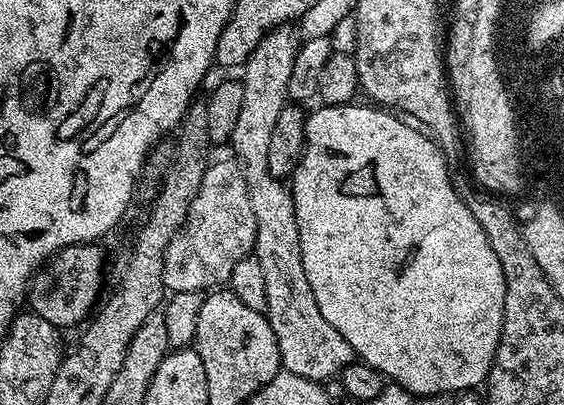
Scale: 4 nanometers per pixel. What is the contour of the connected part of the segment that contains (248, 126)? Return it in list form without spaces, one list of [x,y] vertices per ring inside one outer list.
[[[281,27],[271,29],[262,43],[254,47],[250,59],[242,66],[242,112],[238,115],[230,148],[231,156],[246,179],[250,207],[254,207],[254,256],[262,263],[266,278],[266,316],[270,327],[274,327],[274,339],[278,339],[283,372],[324,383],[327,377],[335,378],[350,364],[350,350],[346,339],[326,323],[322,311],[318,311],[318,299],[314,299],[314,291],[310,291],[310,279],[306,279],[306,267],[302,267],[298,215],[294,215],[296,198],[291,188],[281,178],[270,175],[266,167],[266,154],[278,115],[282,115],[285,105],[289,104],[288,80],[301,44],[295,28]]]

